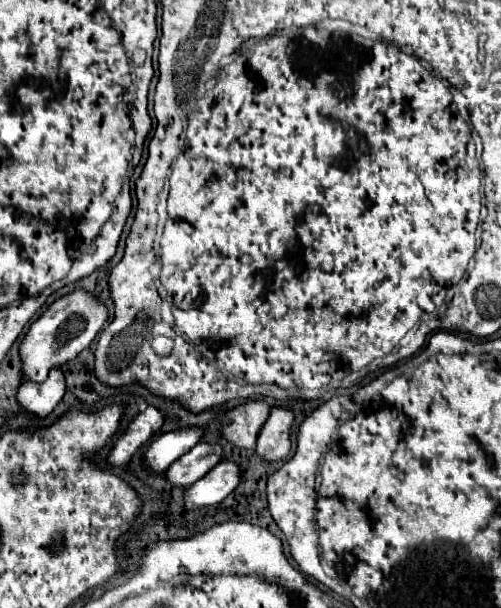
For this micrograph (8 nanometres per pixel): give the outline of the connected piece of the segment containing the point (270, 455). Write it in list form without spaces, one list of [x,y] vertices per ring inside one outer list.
[[[271,408],[269,418],[265,420],[265,424],[259,430],[257,436],[257,456],[261,456],[267,462],[277,462],[287,458],[289,450],[291,450],[291,442],[289,442],[289,428],[293,424],[293,414],[285,408]]]

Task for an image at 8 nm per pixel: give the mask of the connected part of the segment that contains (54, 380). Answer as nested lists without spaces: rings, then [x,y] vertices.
[[[53,368],[49,372],[49,378],[41,384],[35,382],[23,382],[17,390],[17,402],[21,410],[45,418],[53,412],[53,408],[61,402],[65,394],[65,378],[59,368]]]

